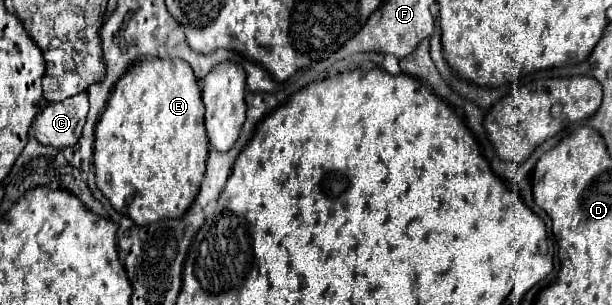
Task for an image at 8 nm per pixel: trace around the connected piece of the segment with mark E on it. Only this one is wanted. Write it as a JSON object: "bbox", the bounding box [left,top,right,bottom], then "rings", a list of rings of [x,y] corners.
{"bbox":[94,57,208,225],"rings":[[[158,57],[134,63],[116,83],[112,97],[108,101],[108,107],[96,125],[94,173],[96,173],[96,185],[104,193],[104,197],[112,203],[112,207],[118,213],[128,215],[136,225],[150,225],[150,223],[160,221],[160,219],[178,219],[188,211],[188,207],[192,205],[194,197],[200,191],[200,183],[202,183],[204,171],[206,171],[206,157],[208,157],[208,139],[206,139],[206,129],[204,129],[204,105],[202,105],[202,93],[198,87],[198,79],[194,77],[192,67],[184,59],[158,59]]]}

